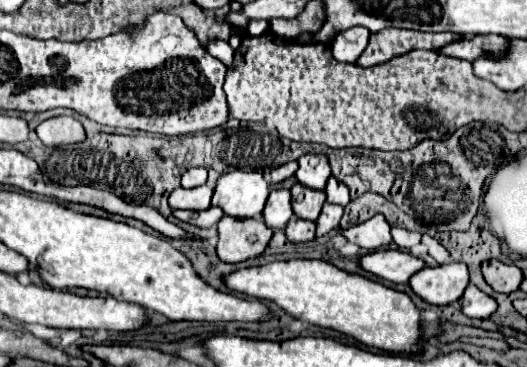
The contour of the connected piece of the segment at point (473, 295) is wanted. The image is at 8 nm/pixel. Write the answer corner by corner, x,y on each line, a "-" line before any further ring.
470,284
464,290
460,304
462,304
462,312
468,318
488,318
496,310
496,300
484,294
482,290
478,290
474,284

